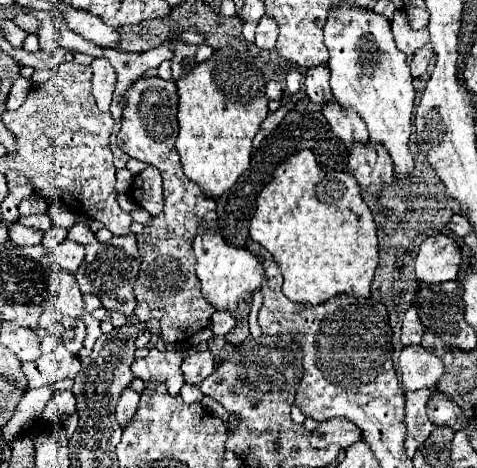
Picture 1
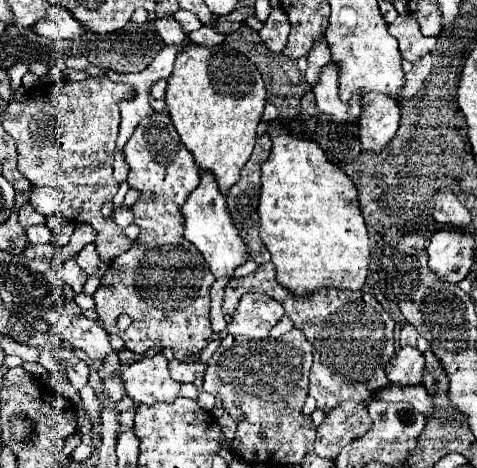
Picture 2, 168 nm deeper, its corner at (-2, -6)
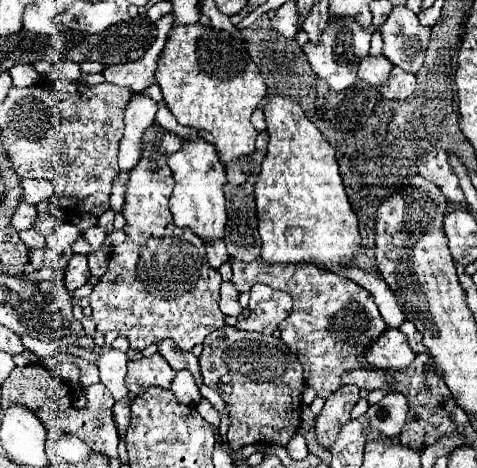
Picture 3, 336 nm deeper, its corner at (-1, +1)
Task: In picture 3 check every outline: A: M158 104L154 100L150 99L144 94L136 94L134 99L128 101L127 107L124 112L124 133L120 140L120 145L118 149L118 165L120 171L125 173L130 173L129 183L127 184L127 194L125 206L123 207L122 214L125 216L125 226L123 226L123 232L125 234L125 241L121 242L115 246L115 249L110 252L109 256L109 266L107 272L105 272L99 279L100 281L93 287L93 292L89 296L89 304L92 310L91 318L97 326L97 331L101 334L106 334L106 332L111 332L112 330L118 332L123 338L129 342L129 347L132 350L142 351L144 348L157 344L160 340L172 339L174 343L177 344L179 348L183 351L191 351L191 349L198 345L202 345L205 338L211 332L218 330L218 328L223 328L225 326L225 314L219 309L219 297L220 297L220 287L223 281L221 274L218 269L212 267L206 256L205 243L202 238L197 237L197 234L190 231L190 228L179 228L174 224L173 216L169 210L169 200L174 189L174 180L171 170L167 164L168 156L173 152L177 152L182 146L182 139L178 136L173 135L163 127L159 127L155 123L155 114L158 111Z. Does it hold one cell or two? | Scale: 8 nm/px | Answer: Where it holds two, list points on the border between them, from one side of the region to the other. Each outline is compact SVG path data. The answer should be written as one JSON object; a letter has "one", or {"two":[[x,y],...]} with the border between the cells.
{"A":{"two":[[154,123],[143,134],[141,157],[130,173]]}}

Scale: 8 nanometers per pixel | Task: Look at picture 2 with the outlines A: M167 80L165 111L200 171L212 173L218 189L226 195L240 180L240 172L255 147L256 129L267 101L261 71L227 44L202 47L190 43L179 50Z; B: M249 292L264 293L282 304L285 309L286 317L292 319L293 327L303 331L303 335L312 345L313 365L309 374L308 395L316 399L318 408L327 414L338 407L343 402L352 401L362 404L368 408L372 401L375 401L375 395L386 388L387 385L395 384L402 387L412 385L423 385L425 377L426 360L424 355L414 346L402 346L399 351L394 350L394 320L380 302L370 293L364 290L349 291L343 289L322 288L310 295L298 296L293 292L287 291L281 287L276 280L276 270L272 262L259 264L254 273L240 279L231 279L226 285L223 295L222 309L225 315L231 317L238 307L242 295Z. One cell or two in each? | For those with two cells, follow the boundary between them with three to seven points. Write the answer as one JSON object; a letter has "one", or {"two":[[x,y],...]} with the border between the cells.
{"A":"one","B":{"two":[[395,351],[385,367],[385,375],[391,383]]}}

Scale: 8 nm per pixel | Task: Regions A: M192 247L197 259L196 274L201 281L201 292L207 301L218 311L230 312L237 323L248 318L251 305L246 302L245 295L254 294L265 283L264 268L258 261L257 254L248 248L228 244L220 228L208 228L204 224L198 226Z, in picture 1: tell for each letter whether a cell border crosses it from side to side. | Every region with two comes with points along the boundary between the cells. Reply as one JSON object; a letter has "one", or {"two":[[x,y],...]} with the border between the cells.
{"A":"one"}

